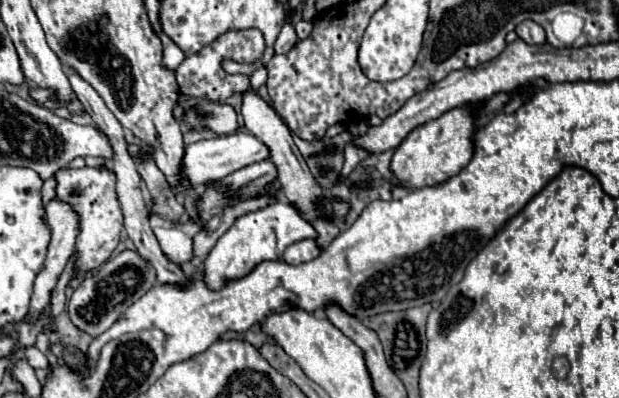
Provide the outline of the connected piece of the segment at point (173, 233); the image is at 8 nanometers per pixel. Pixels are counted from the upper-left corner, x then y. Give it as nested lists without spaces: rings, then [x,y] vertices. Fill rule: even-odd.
[[[150,215],[150,225],[159,247],[163,249],[165,257],[175,263],[175,265],[185,265],[187,261],[191,261],[193,255],[193,239],[187,237],[179,227],[172,227],[173,223],[169,220],[161,220],[156,215]],[[159,218],[159,220],[158,220]],[[167,223],[171,227],[167,227]]]

